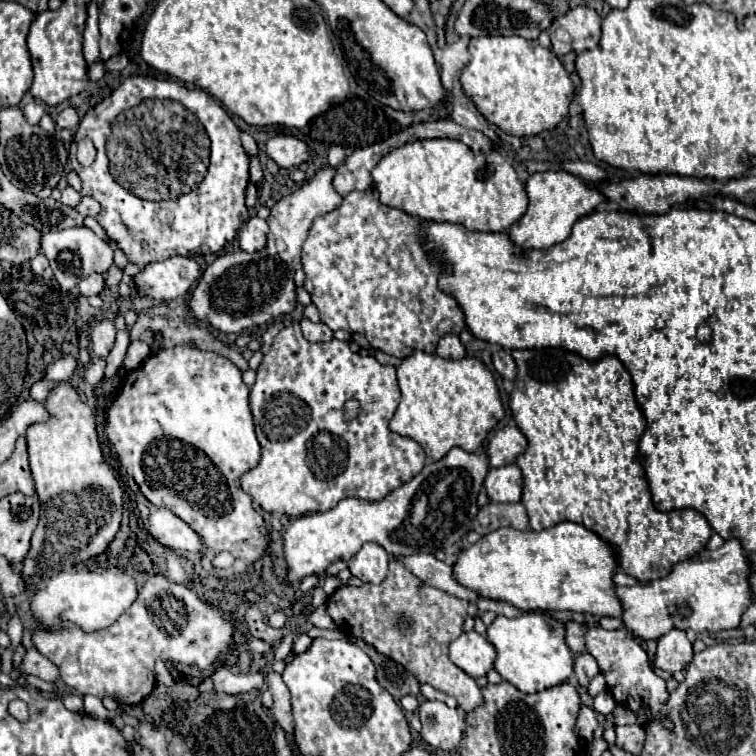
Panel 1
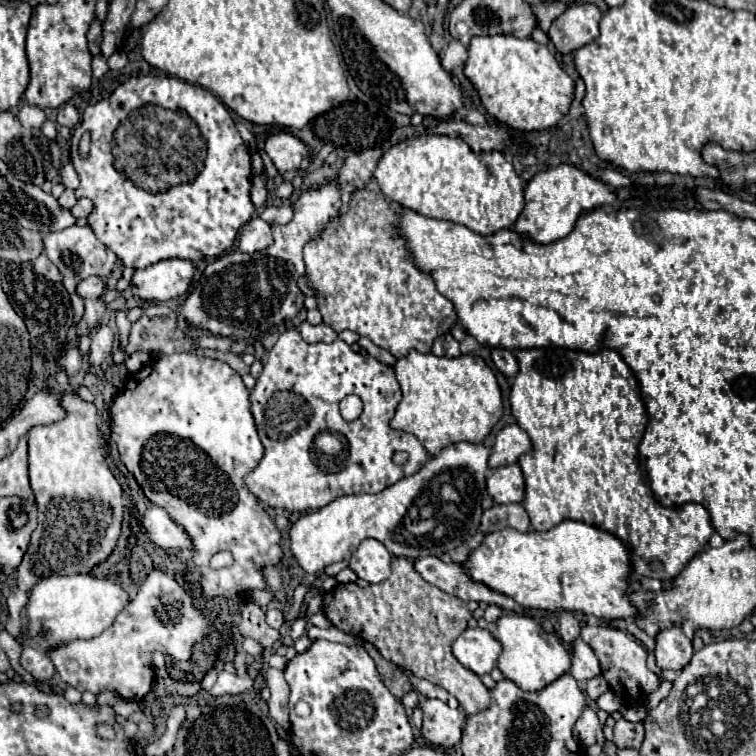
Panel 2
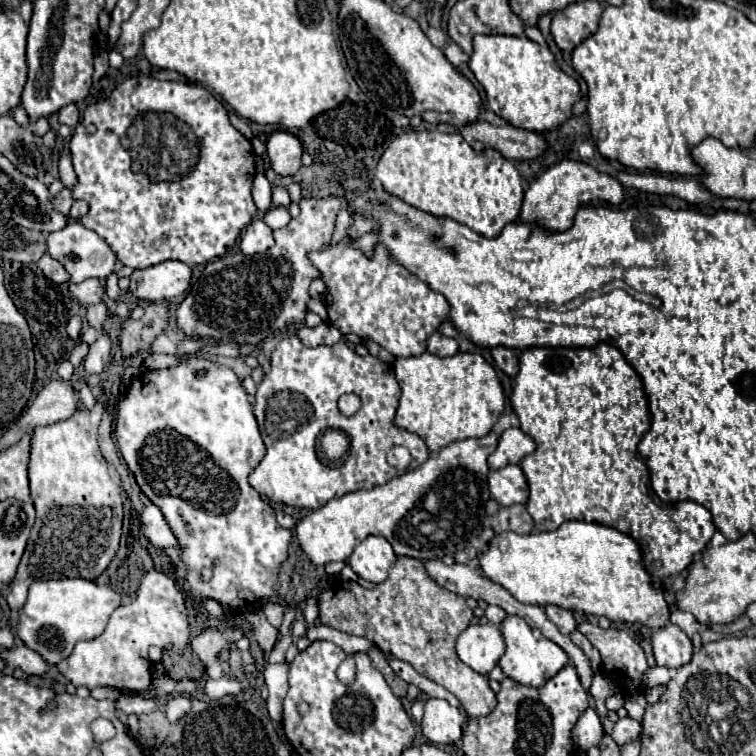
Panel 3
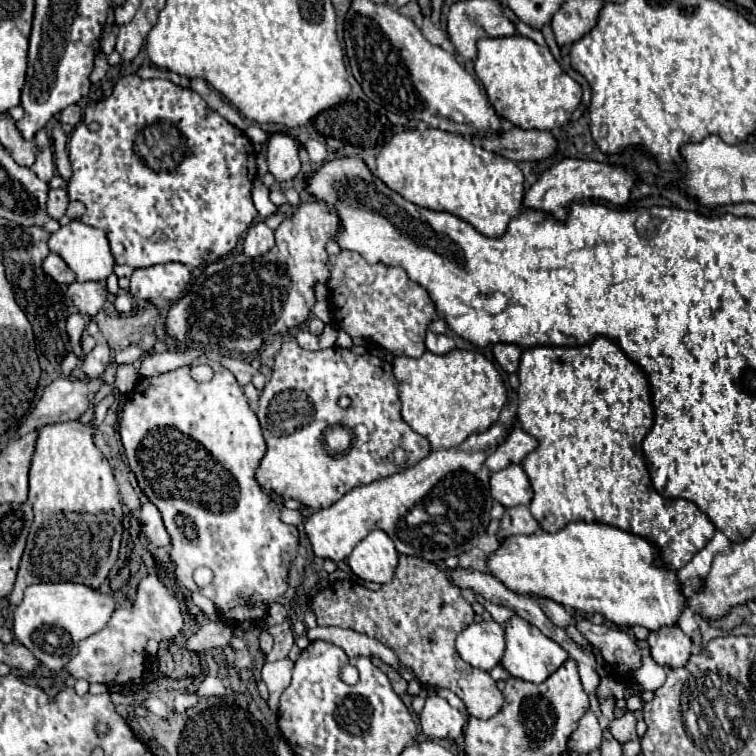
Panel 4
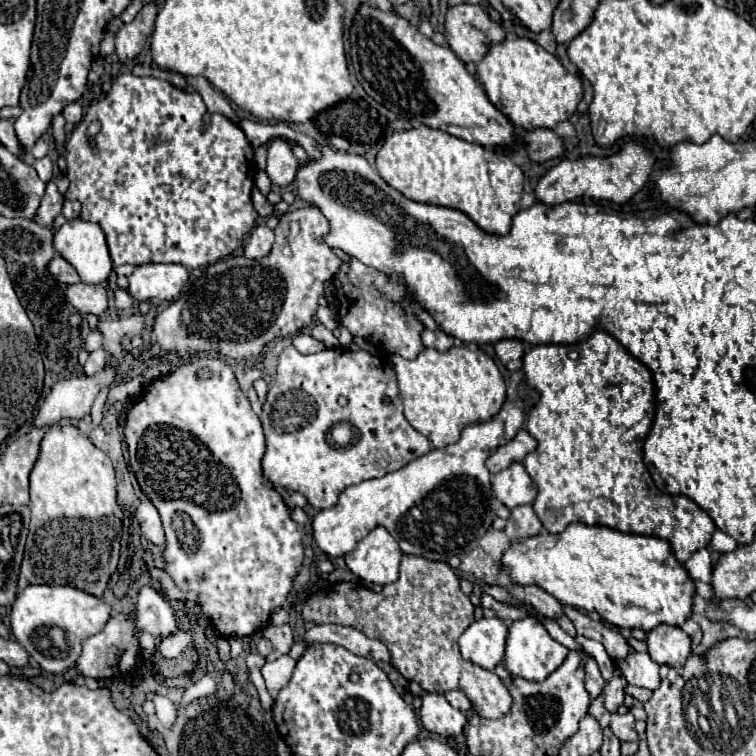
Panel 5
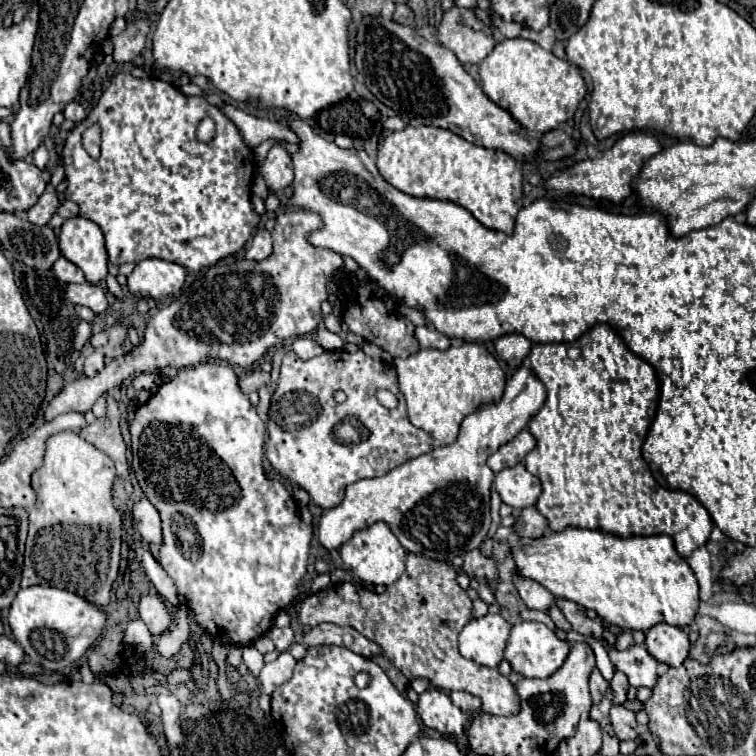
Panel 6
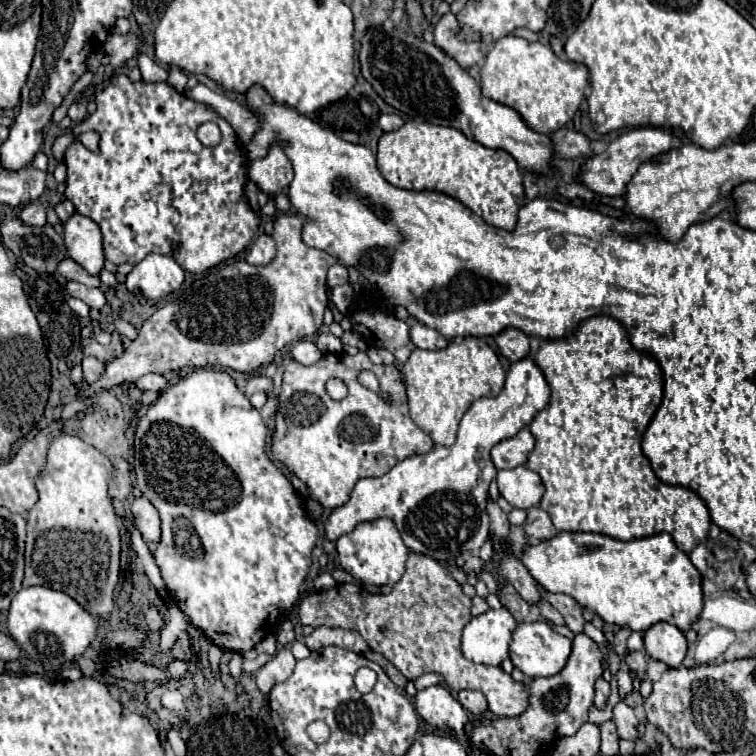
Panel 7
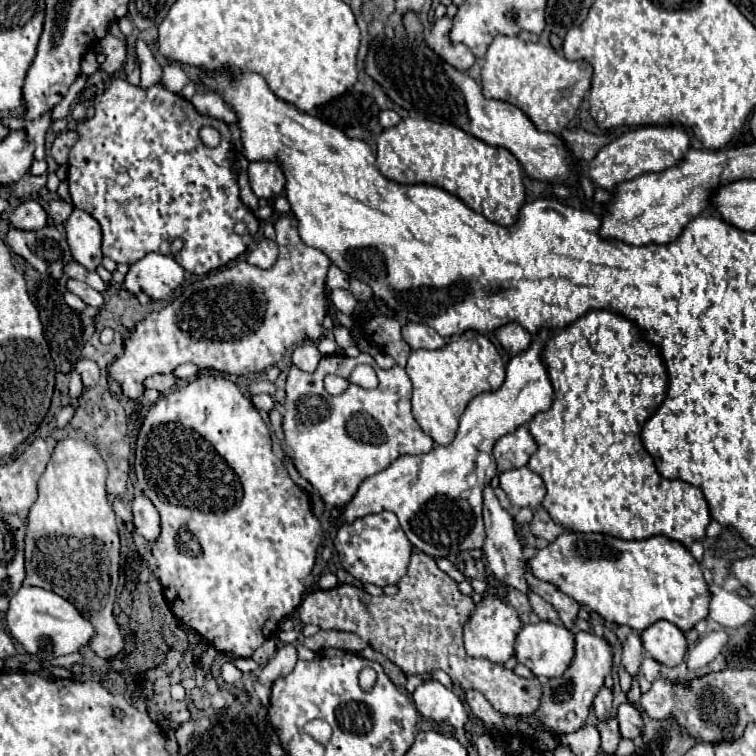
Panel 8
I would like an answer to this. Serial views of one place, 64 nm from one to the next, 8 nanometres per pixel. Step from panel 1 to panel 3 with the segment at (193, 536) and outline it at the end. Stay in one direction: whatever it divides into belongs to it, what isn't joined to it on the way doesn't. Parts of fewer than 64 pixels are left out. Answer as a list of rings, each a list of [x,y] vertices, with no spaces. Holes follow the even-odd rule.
[[[148,504],[142,510],[142,528],[144,528],[146,538],[152,542],[152,546],[156,546],[156,548],[174,548],[174,546],[178,546],[176,536],[168,528],[168,524],[166,524],[158,506]]]

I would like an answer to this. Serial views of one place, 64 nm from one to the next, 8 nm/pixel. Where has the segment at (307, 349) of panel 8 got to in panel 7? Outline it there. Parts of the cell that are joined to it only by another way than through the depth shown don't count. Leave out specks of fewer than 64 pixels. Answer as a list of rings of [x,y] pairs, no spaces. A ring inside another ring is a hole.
[[[300,340],[292,348],[292,358],[304,366],[312,366],[316,360],[320,360],[322,352],[316,348],[312,340]]]

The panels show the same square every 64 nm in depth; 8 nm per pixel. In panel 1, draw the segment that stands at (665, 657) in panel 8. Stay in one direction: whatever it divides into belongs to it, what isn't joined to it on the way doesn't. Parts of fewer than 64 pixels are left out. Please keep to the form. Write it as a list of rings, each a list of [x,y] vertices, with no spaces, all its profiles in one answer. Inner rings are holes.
[[[672,628],[668,634],[658,638],[658,650],[654,664],[666,672],[680,672],[692,662],[692,642],[686,638],[684,630]]]

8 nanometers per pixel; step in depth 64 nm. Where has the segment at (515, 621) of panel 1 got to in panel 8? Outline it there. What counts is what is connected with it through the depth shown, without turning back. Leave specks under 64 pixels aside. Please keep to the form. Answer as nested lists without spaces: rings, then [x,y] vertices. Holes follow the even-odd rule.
[[[552,622],[526,624],[522,626],[516,638],[516,660],[528,666],[534,672],[534,676],[538,676],[540,680],[562,676],[566,668],[572,664],[572,658],[574,658],[574,632],[570,632],[564,626]]]

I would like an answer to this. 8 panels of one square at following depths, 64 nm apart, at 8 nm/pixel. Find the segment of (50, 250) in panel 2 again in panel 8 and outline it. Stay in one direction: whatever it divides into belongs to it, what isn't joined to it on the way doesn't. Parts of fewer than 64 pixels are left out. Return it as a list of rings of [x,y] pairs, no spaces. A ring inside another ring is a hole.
[[[74,208],[66,220],[66,238],[74,260],[88,270],[96,270],[96,266],[102,262],[100,224],[88,212]]]

